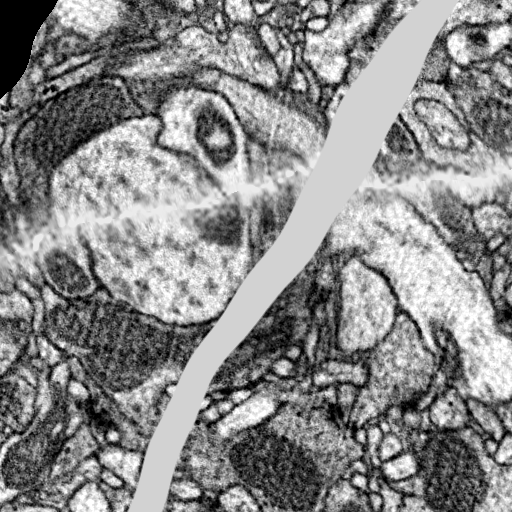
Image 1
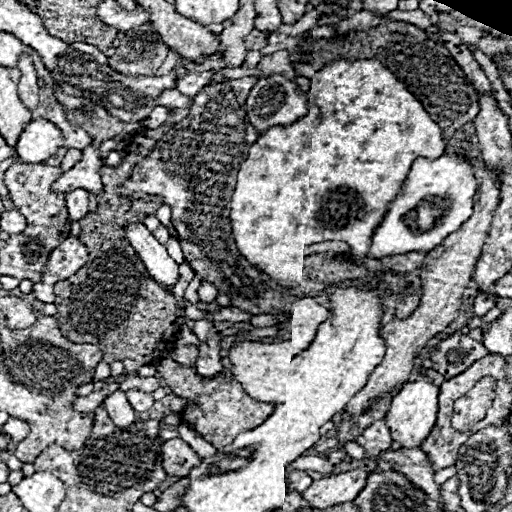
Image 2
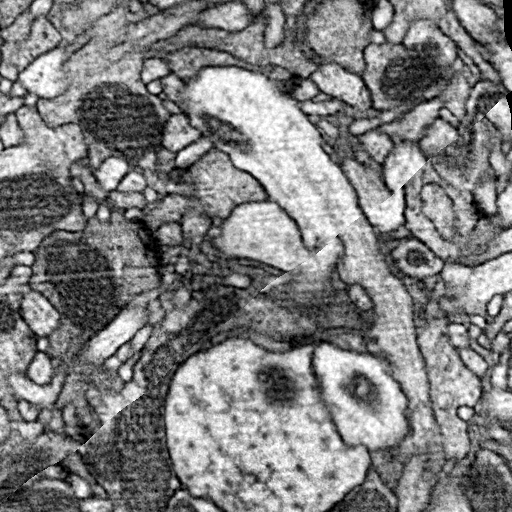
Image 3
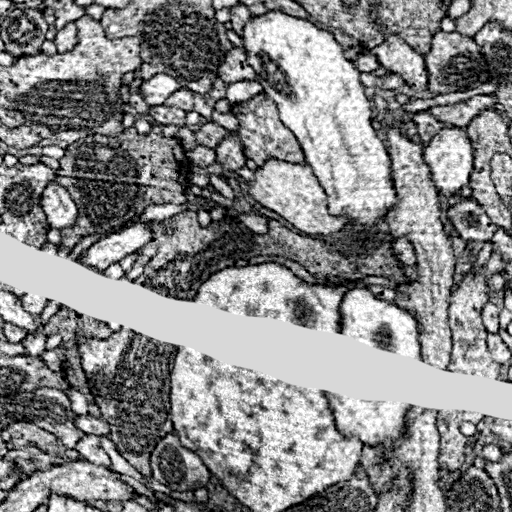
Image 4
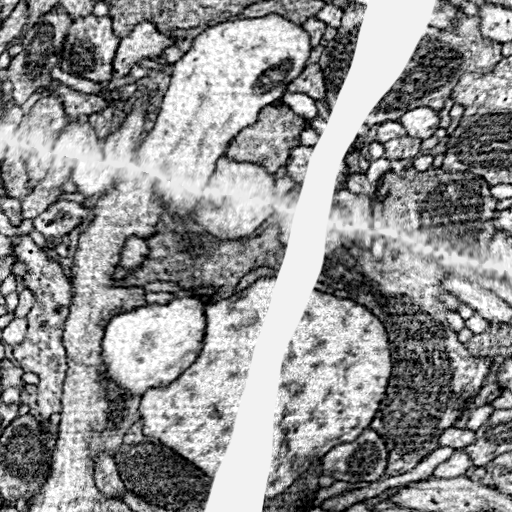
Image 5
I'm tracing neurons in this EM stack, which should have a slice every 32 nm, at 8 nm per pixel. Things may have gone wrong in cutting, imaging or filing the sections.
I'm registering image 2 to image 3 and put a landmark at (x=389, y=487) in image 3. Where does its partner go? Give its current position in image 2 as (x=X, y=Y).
(x=466, y=125)

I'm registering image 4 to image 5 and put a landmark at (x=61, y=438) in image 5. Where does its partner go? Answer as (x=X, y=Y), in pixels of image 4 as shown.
(x=436, y=485)

